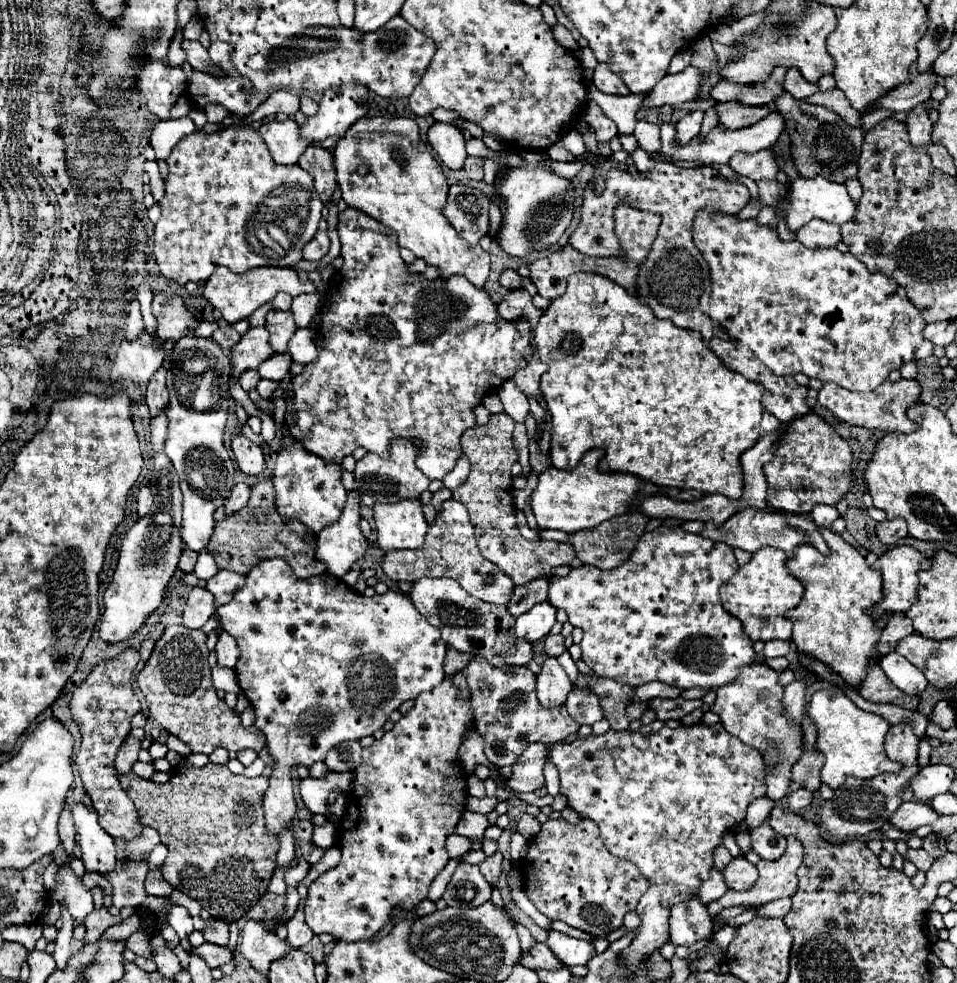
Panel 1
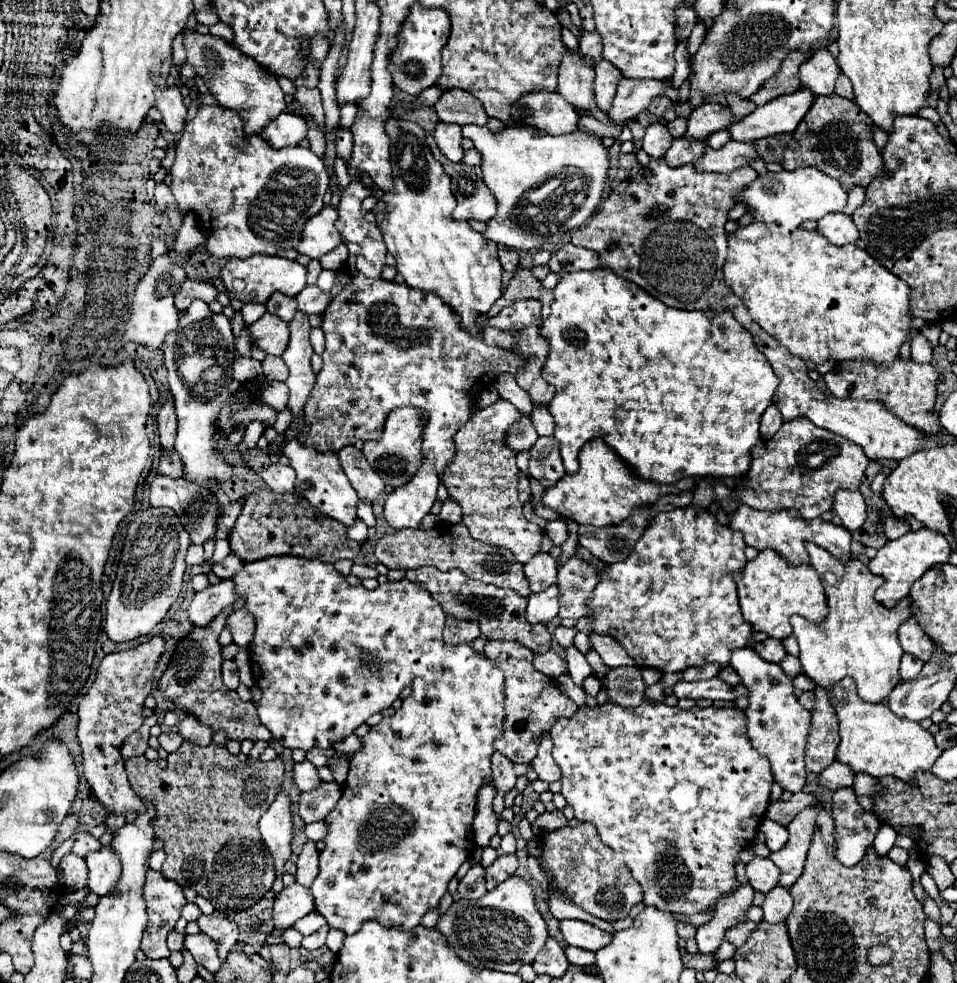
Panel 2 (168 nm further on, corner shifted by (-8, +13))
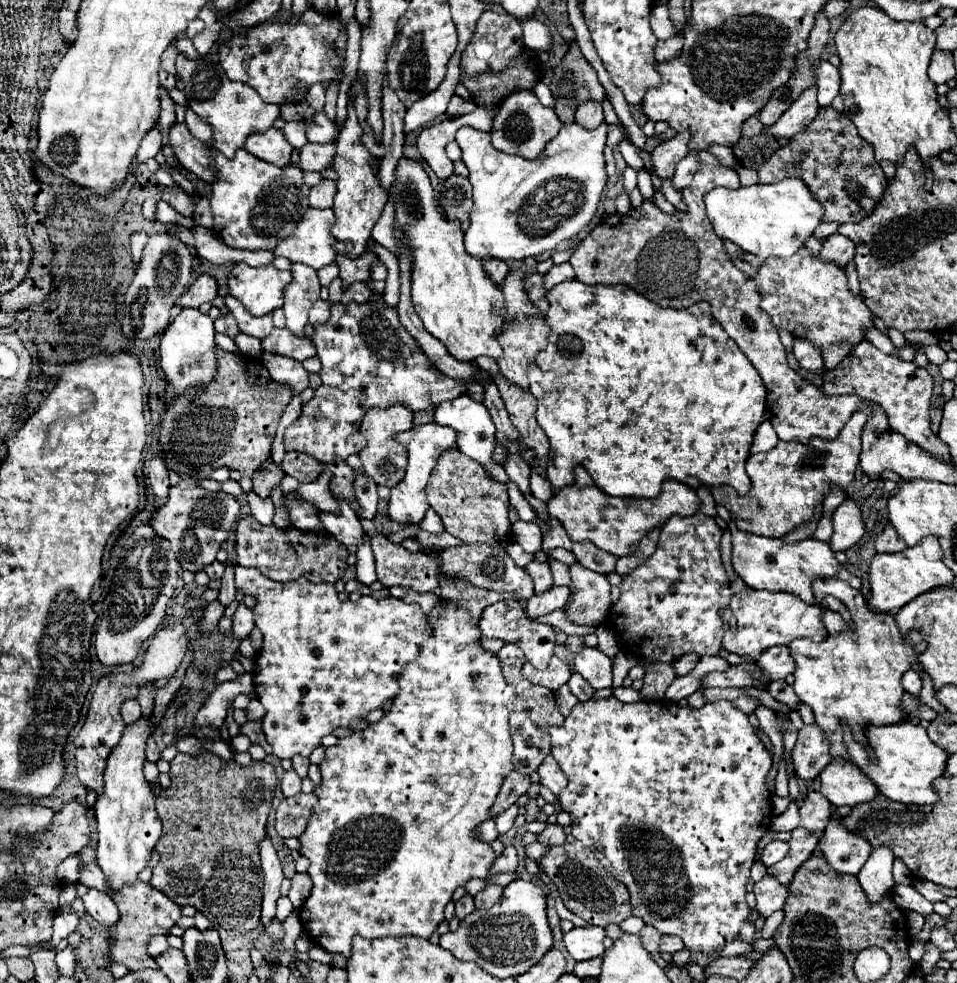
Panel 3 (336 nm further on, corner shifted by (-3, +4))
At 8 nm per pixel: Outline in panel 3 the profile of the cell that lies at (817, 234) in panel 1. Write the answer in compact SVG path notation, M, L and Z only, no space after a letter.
M834 233L822 241L820 257L824 261L836 261L836 263L846 265L854 257L854 243L852 243L852 239L844 237L840 233Z

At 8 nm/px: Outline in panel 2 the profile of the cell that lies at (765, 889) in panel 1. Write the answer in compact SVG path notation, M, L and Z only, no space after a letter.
M809 806L805 810L801 810L789 828L789 842L785 844L785 848L781 848L779 852L771 852L769 858L779 860L779 868L781 868L781 880L779 884L783 888L791 888L793 882L801 876L803 866L805 866L805 856L813 838L813 830L815 830L815 818L817 818L817 808Z

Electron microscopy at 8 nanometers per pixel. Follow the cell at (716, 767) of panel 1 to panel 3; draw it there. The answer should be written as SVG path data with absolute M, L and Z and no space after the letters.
M614 695L608 699L590 699L586 703L576 703L572 713L566 717L564 725L548 727L552 739L552 757L558 761L560 769L568 777L568 785L560 791L558 799L562 809L572 817L572 835L588 849L594 851L600 865L610 871L618 881L622 881L630 891L632 915L644 919L644 923L656 927L662 933L678 935L686 949L712 953L724 947L728 941L738 937L742 923L748 919L750 909L746 905L746 881L750 879L750 865L756 857L756 843L770 829L772 823L772 797L766 789L766 775L772 765L772 757L766 745L754 733L748 717L736 711L732 703L706 703L702 709L678 707L676 703L622 703Z

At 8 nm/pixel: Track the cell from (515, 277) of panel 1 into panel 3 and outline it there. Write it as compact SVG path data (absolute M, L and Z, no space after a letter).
M484 259L482 263L484 263L484 269L488 271L488 275L492 277L492 281L502 285L506 275L508 275L508 271L510 271L508 265L504 261L500 261L500 259Z

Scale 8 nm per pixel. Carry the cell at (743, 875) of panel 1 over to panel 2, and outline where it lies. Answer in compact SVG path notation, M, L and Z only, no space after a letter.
M753 858L747 864L747 876L749 876L749 884L757 890L767 894L769 890L773 890L779 884L779 868L775 870L775 864L769 858Z

